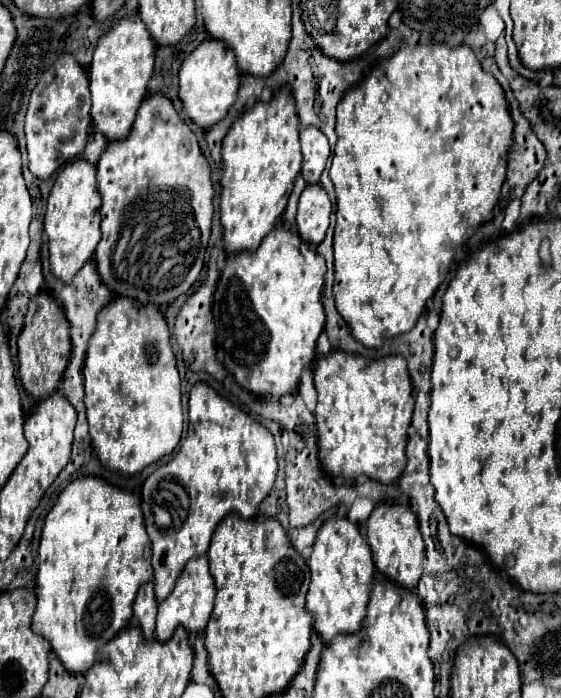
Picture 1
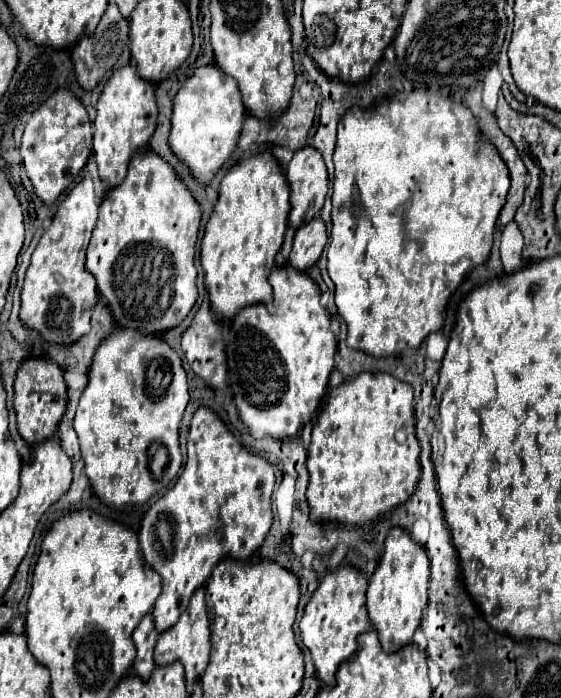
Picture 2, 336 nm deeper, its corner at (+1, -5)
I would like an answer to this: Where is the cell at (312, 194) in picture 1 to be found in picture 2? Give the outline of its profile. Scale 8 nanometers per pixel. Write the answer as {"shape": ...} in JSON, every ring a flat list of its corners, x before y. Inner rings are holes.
{"shape":[[315,216,315,220,303,224,295,232,295,242,293,242,293,250,289,256,289,264,297,270,311,268,313,264,317,264,325,244,327,244,325,222,319,216]]}

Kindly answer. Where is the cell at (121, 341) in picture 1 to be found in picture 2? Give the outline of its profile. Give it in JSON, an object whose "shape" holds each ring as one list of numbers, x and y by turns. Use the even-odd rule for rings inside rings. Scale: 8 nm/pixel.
{"shape":[[117,328,99,344,89,368,89,384,81,394,73,418,73,428,79,436,87,478,101,502,113,504,121,510,125,506,143,504,155,492,173,484,183,462,179,450,179,424,187,402,187,374,181,366,181,358,165,340,139,330]]}

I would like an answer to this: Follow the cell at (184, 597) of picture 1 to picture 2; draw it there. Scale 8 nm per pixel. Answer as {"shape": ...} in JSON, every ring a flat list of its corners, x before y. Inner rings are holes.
{"shape":[[197,588,189,600,187,610,179,616,177,624,173,628,169,628,167,632,159,634,159,640,155,646,155,664,163,666,163,664,171,664,175,660,181,660,185,666,185,678,189,682,193,682,207,668,209,650,211,650,211,628,209,628,209,618,207,618,207,608,205,608,205,590]]}

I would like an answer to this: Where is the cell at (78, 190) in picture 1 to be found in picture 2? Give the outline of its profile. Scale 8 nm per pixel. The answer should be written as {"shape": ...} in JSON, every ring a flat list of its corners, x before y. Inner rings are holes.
{"shape":[[83,178,59,204,57,214,37,244,31,264,25,272,21,292,19,318,43,334,45,340,57,344,71,344,89,332,93,306,97,304,97,286,93,274,85,268,85,250,97,222,99,198,93,192,91,178]]}

